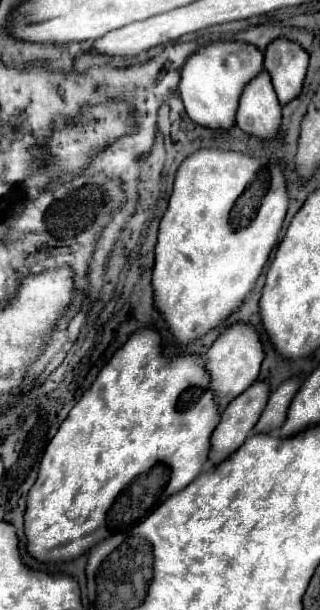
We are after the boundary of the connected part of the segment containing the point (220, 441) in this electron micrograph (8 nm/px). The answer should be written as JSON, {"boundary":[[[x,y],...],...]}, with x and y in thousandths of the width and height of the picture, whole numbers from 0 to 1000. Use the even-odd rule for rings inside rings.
{"boundary":[[[797,626],[784,639],[772,639],[772,646],[753,646],[753,652],[734,652],[734,659],[722,659],[709,672],[697,672],[684,695],[659,711],[659,738],[653,738],[659,764],[691,761],[766,725],[797,692],[809,689],[822,666],[834,662],[834,652],[841,633],[828,626]]]}

